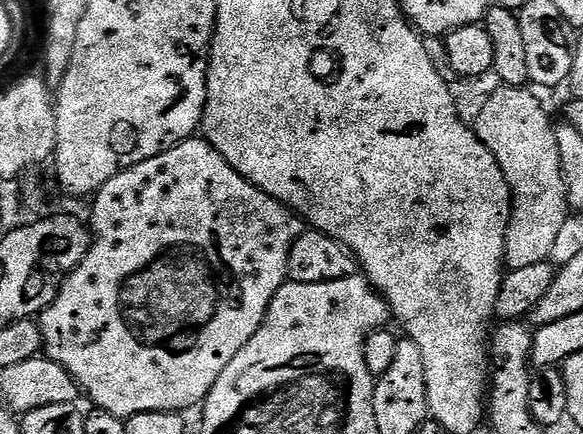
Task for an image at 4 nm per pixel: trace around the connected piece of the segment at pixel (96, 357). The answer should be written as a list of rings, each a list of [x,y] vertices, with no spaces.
[[[202,138],[182,140],[177,146],[137,166],[123,169],[99,188],[90,204],[89,227],[93,239],[89,254],[85,254],[81,263],[63,279],[55,301],[37,317],[46,356],[69,370],[69,374],[79,384],[82,395],[88,396],[100,412],[130,418],[142,412],[183,414],[186,408],[194,404],[202,405],[225,366],[237,357],[237,352],[262,326],[274,295],[283,284],[288,283],[289,254],[297,238],[305,231],[304,221],[284,204],[249,183],[240,172],[233,170],[233,166],[229,166],[229,162],[217,154],[211,143]]]

